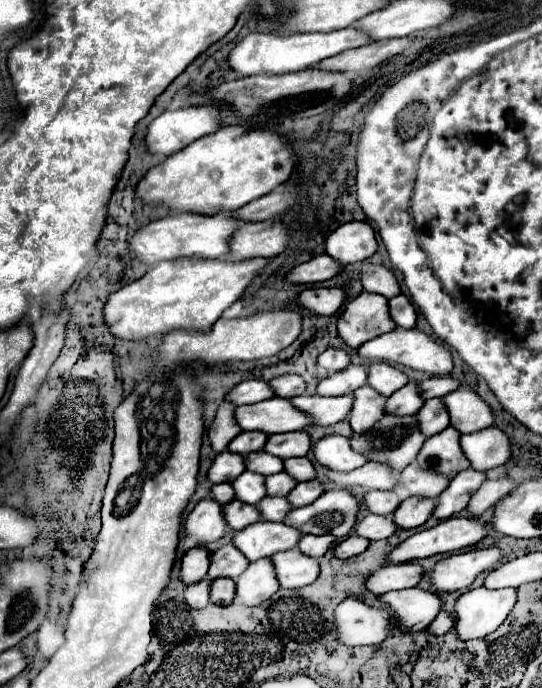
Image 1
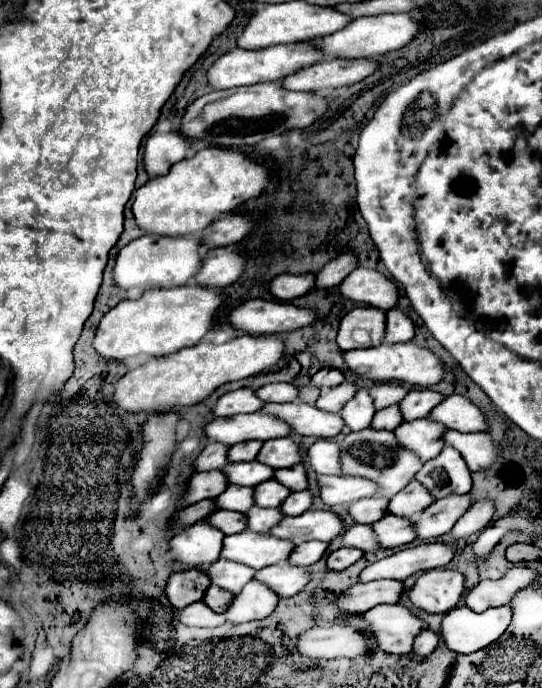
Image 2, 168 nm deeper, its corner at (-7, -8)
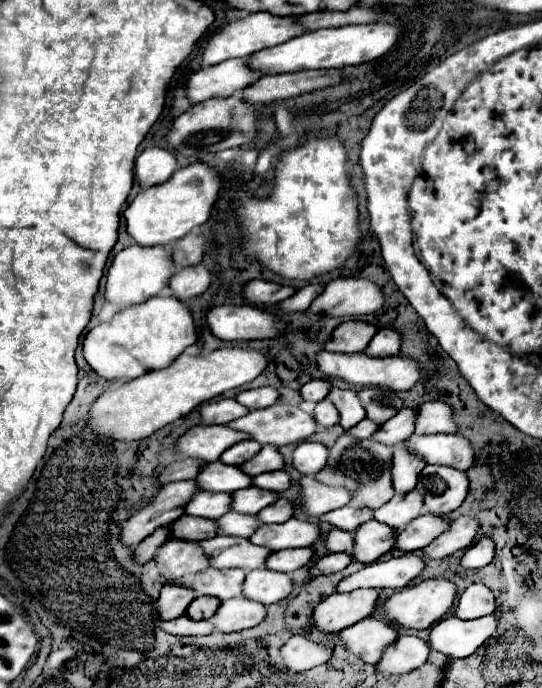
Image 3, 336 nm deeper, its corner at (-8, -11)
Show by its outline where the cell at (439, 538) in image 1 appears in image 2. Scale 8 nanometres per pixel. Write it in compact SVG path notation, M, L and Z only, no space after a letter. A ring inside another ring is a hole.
M422 542L414 548L400 550L386 556L362 570L360 582L372 582L380 578L406 580L410 574L442 568L456 556L456 546L452 542Z

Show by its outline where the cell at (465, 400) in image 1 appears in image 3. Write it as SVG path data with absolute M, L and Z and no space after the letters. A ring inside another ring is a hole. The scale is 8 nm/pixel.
M429 401L417 407L415 415L415 433L433 435L433 433L455 433L457 425L453 421L453 409L443 401Z

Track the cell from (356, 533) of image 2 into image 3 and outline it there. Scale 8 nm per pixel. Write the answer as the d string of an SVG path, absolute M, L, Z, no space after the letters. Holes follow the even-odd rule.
M331 529L325 537L325 547L327 551L335 553L335 551L351 551L353 549L353 533L347 533L347 531L337 531L337 529Z

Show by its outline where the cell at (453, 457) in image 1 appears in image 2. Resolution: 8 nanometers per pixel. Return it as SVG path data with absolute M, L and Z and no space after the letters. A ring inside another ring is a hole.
M446 446L436 458L428 460L416 474L416 480L420 480L436 498L466 494L472 488L472 474L460 452L452 446Z

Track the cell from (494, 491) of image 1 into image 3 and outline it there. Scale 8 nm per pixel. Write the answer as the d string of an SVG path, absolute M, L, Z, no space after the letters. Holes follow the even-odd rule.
M459 517L449 525L449 529L445 533L441 533L433 543L429 543L423 549L423 553L429 559L449 557L455 551L469 547L475 533L477 533L477 521L473 517Z

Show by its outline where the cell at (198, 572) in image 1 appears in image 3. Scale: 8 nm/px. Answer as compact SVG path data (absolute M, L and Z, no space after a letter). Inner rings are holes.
M163 585L161 595L157 599L157 613L161 621L171 621L181 617L189 603L195 599L193 591L189 591L187 587L179 587L179 585Z

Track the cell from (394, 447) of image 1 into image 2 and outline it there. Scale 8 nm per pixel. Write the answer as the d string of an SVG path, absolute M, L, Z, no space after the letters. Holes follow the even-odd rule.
M366 428L364 432L350 432L340 442L340 448L342 448L342 472L346 476L362 476L378 482L380 484L378 494L386 498L392 498L396 492L400 492L422 468L420 458L408 448L400 446L394 432L388 432L388 430Z

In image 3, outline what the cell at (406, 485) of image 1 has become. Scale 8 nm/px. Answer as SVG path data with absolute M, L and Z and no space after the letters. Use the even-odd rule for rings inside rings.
M417 491L409 493L409 495L395 495L393 499L389 499L389 503L385 503L383 507L379 507L375 511L375 519L389 525L391 529L405 529L409 521L413 521L415 517L421 515L421 495L417 495Z

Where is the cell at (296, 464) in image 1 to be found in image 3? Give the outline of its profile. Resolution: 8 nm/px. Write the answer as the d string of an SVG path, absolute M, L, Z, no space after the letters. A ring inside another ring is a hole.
M281 469L281 471L271 471L271 473L261 473L261 475L255 475L253 477L253 485L255 487L261 487L261 489L267 489L267 491L285 491L289 489L291 485L291 479L289 475Z

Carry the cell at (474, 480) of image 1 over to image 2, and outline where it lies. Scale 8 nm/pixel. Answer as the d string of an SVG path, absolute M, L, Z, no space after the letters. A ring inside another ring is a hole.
M450 494L446 498L436 500L414 520L418 538L430 540L448 534L458 522L458 518L472 506L472 502L474 500L470 494Z

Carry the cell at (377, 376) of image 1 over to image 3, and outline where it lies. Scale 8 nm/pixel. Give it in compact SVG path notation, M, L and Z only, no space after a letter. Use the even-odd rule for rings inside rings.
M367 387L367 389L361 389L357 393L357 397L361 399L361 403L367 411L367 419L375 421L377 425L383 425L387 419L397 415L399 409L403 407L403 401L389 389Z

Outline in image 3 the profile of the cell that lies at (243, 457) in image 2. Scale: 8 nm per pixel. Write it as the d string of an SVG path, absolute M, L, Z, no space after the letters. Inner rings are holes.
M245 439L245 441L239 441L235 443L233 447L229 447L223 455L221 455L221 461L227 463L227 465L241 465L245 461L249 461L257 451L261 449L261 445L253 439Z

